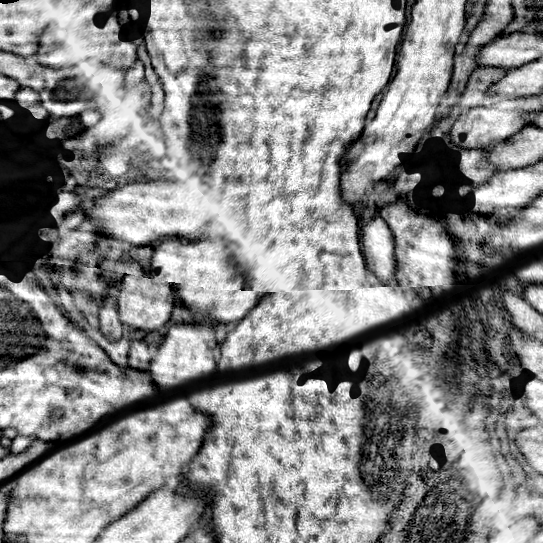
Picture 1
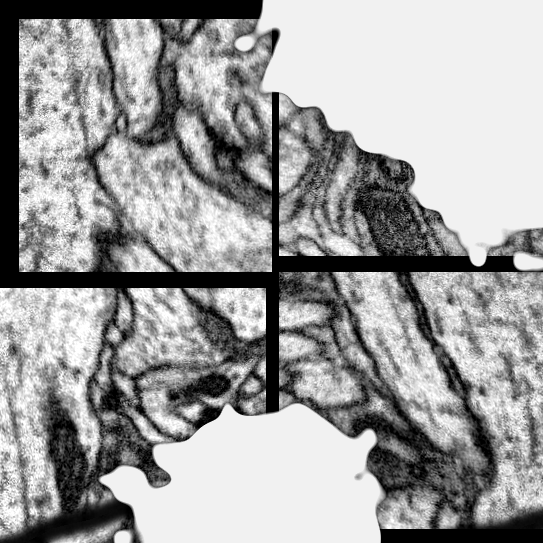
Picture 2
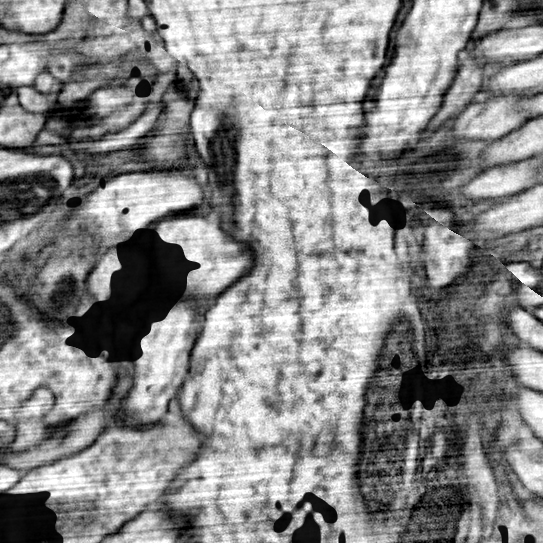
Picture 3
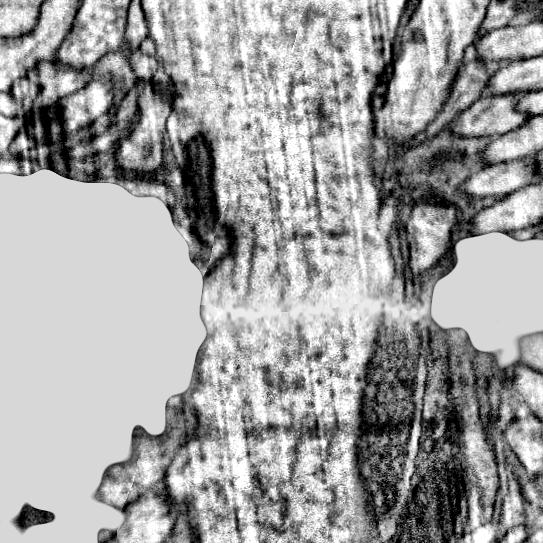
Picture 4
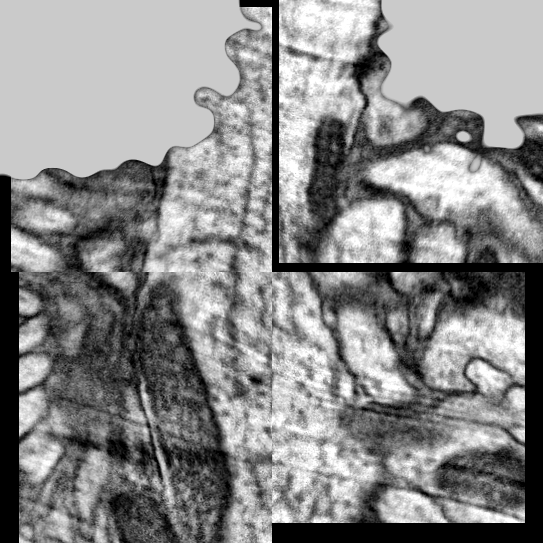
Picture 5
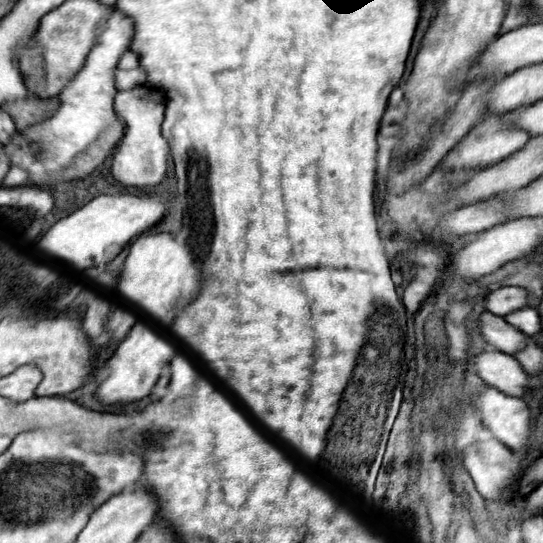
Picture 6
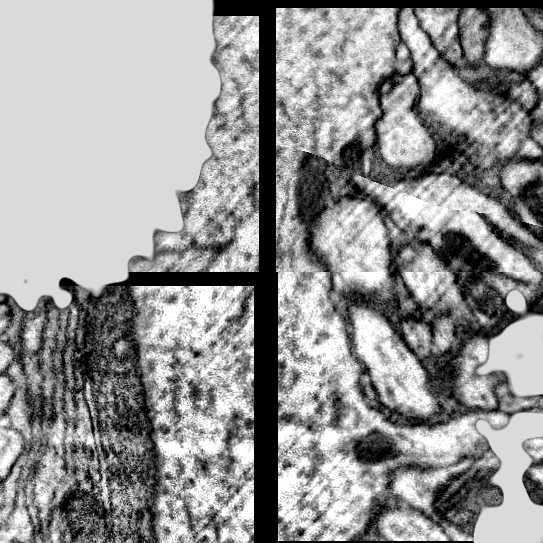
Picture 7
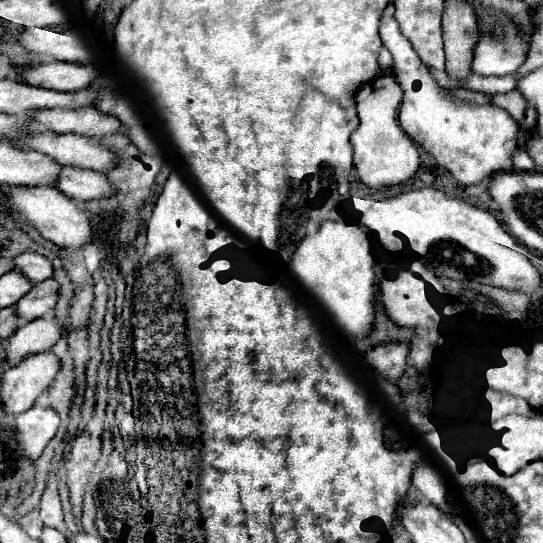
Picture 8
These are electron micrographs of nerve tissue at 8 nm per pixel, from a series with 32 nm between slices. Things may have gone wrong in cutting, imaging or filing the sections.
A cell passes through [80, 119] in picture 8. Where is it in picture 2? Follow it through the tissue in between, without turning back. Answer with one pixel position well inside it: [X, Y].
[317, 380]

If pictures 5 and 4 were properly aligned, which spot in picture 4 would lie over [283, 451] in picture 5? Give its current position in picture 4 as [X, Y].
[261, 448]

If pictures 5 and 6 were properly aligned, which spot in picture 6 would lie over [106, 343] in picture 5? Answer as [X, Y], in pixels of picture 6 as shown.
[430, 349]

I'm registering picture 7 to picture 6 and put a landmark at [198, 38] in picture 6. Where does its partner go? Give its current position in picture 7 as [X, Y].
[356, 41]

